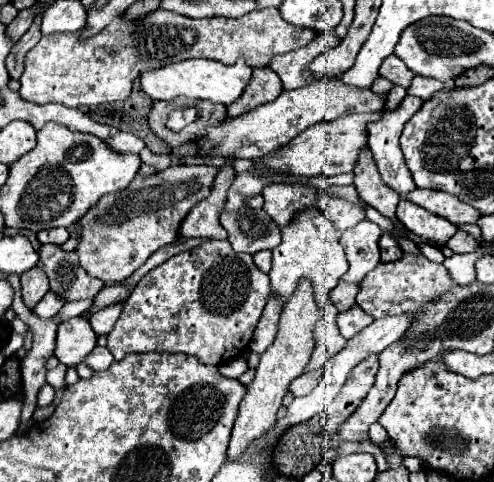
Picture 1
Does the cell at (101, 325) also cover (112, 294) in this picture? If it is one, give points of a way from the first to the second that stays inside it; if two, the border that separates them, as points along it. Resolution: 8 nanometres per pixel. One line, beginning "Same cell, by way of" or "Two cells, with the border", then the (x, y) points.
Two cells, with the border (88, 317), (94, 315), (96, 312), (101, 311), (102, 308), (107, 308), (110, 304), (125, 301)

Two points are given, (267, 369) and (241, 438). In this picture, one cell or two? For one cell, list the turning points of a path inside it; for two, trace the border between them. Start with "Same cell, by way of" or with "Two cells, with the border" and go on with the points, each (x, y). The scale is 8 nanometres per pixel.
Same cell, by way of (264, 394), (242, 438)

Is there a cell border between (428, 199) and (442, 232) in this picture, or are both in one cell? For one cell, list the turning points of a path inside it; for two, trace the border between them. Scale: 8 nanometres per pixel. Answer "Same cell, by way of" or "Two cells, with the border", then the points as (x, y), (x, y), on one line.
Two cells, with the border (403, 198), (404, 200), (412, 201), (420, 206), (420, 208), (424, 208), (424, 210), (436, 216), (449, 220), (458, 227)

